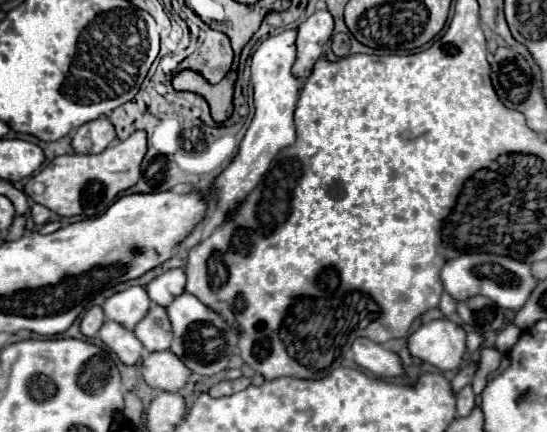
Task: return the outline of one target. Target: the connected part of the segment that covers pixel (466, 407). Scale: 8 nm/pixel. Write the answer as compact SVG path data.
M461 388L457 392L457 416L467 416L475 408L475 394L473 388Z

